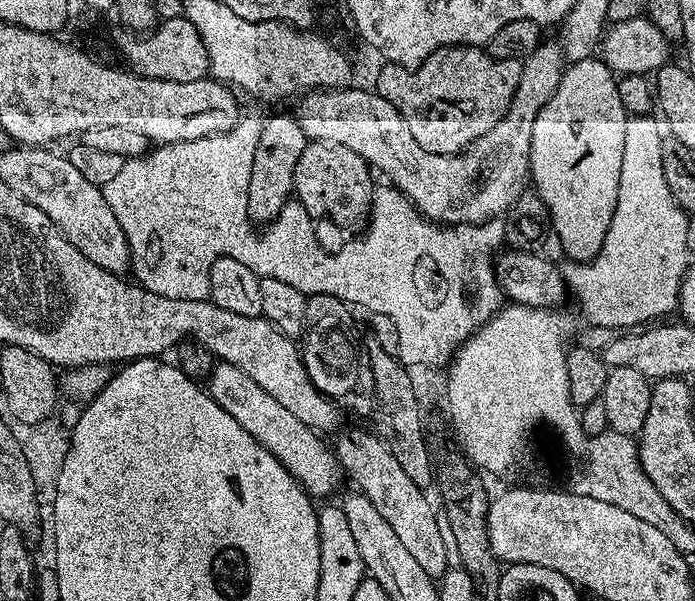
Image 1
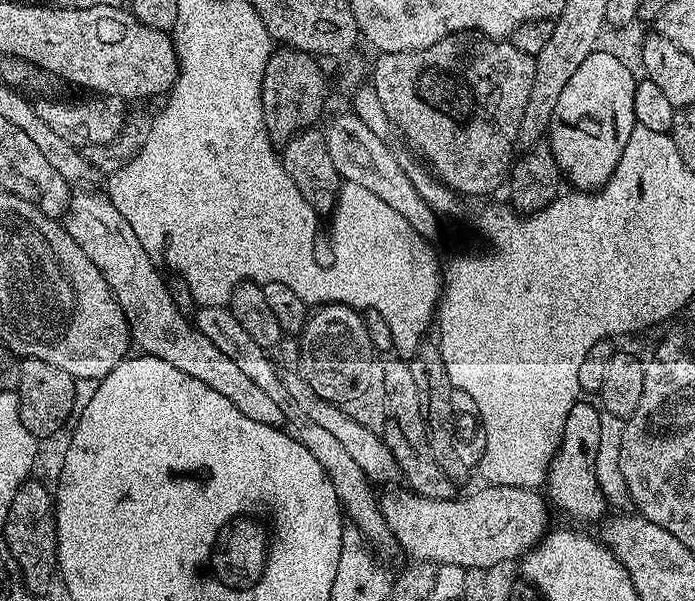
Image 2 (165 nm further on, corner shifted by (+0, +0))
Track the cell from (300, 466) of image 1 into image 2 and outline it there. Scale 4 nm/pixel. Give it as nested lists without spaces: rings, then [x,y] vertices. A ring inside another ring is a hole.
[[[77,191],[68,204],[66,227],[70,238],[82,246],[82,254],[86,254],[86,258],[98,266],[102,278],[106,278],[118,306],[122,306],[128,318],[129,326],[136,331],[136,348],[143,355],[162,358],[183,373],[198,378],[210,390],[218,390],[255,424],[283,425],[282,411],[278,410],[277,403],[245,375],[237,363],[226,358],[205,334],[200,333],[191,319],[182,317],[168,293],[165,277],[160,276],[157,261],[142,250],[142,242],[138,242],[134,226],[130,226],[130,222],[118,214],[107,195]]]

